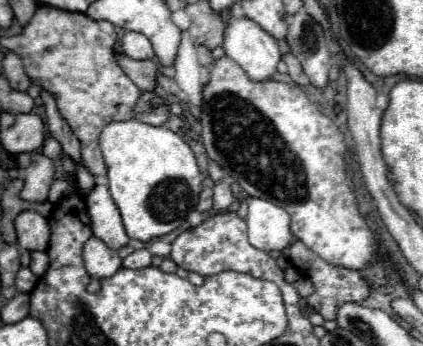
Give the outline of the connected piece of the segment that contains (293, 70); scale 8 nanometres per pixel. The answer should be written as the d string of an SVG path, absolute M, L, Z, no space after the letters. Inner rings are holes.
M286 55L284 57L284 61L286 61L286 65L288 65L288 75L290 75L290 79L296 83L296 85L300 85L300 87L304 87L304 85L308 85L310 83L310 79L304 75L304 71L302 71L302 65L300 65L300 61L294 57L294 55Z

